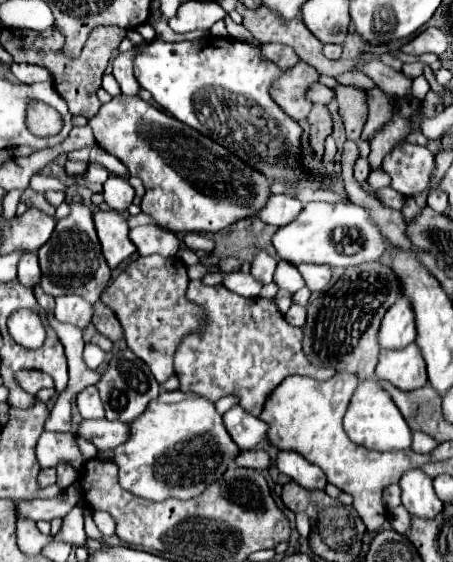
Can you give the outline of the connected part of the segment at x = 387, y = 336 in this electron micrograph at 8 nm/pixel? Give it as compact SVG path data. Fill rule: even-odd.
M400 297L384 315L378 333L382 349L402 349L416 341L416 319L408 297Z

